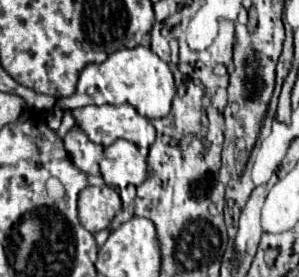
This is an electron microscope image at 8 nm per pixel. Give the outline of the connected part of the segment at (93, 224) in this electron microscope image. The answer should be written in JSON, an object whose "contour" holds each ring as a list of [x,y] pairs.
{"contour":[[[86,186],[78,196],[78,216],[86,230],[92,234],[110,226],[112,218],[120,212],[120,194],[110,186]]]}

